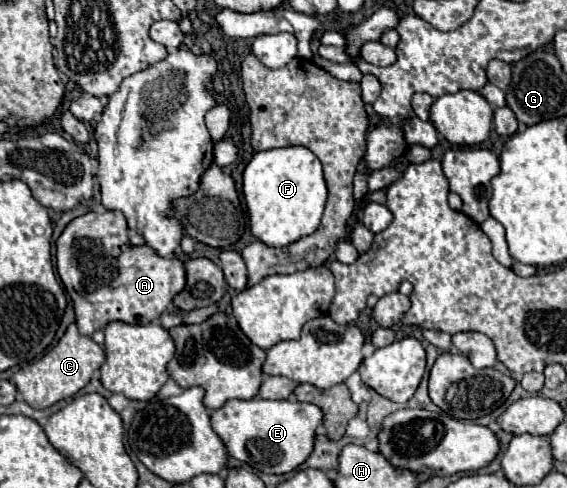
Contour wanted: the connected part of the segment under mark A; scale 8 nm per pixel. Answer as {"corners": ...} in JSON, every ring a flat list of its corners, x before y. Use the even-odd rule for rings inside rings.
{"corners":[[105,210,101,214,87,212,67,224,57,240,57,272,73,298,77,326,85,336,91,336,95,330,105,330,105,326,115,320,127,324,149,324,159,318,185,288,185,264,175,256,161,258,151,246,131,246,127,220,117,210]]}

